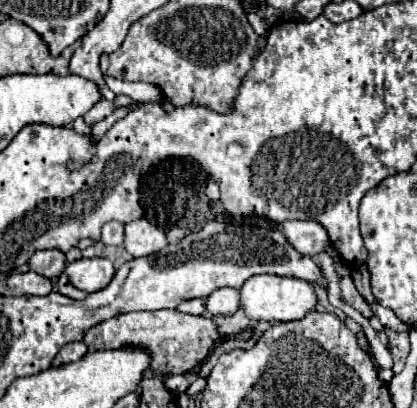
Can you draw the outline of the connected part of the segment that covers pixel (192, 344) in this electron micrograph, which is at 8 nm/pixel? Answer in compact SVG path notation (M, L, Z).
M158 309L158 311L136 311L124 313L112 319L106 319L92 327L84 335L88 353L102 349L120 349L120 347L140 347L150 355L150 367L154 375L166 377L176 373L188 373L196 369L210 353L212 345L220 339L218 325L208 315L188 315L176 309Z

